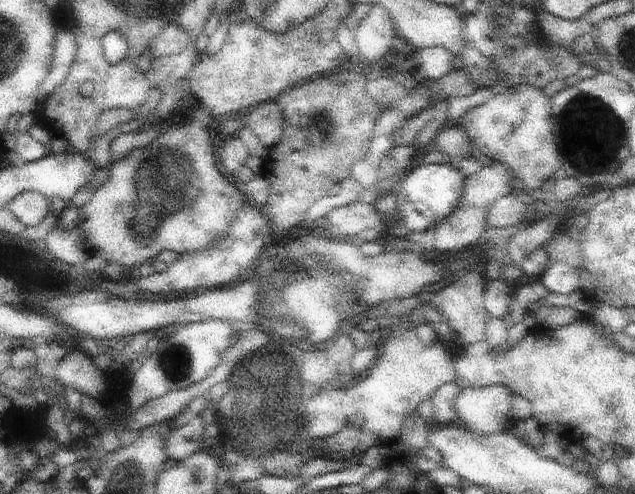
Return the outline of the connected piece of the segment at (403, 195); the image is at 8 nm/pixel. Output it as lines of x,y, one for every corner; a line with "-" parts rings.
420,165
412,169
394,191
398,221
404,221
410,231
424,231
428,227
436,227
460,203
460,197
464,193
464,181
466,177
460,175
460,171
452,165

